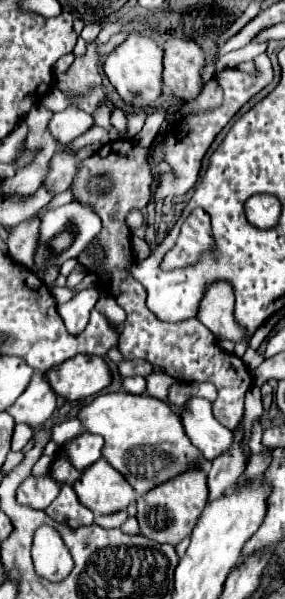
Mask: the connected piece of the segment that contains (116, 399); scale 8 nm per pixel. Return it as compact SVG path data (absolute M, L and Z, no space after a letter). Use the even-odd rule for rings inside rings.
M124 391L98 395L90 405L78 411L78 421L88 433L104 437L102 457L124 475L124 479L134 487L136 497L192 465L206 467L200 451L196 451L196 447L186 437L180 417L166 401L156 397L132 395Z

